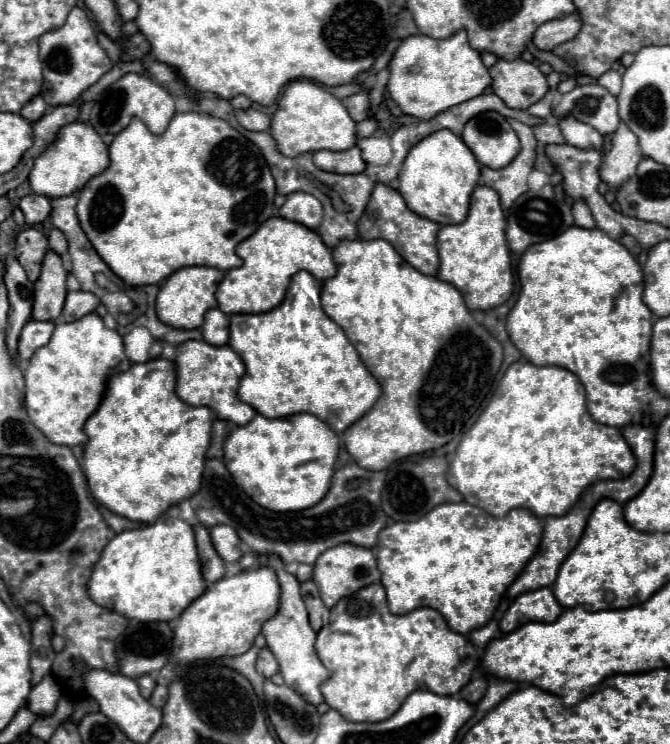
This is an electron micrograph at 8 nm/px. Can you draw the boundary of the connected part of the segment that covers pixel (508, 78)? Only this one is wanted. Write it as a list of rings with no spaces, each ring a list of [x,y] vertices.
[[[499,58],[489,74],[493,78],[493,90],[509,108],[529,108],[539,102],[549,86],[545,74],[533,64],[525,60],[503,60]]]

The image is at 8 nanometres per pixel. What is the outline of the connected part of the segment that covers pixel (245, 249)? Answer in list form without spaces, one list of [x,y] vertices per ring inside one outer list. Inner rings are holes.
[[[281,216],[269,218],[255,234],[243,240],[237,246],[237,256],[243,260],[243,264],[225,272],[225,278],[215,294],[219,310],[225,314],[263,314],[277,308],[283,302],[291,276],[299,270],[307,270],[317,280],[333,278],[337,272],[333,256],[319,234]]]

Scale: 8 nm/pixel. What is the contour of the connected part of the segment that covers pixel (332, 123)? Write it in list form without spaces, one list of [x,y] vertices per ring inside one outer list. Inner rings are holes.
[[[293,80],[287,84],[271,120],[271,136],[285,156],[299,156],[315,150],[347,150],[359,140],[357,122],[349,116],[345,104],[321,84],[309,80]]]

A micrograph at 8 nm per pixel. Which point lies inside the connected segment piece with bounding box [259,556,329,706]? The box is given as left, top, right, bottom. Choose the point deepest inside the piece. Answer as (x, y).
(291, 639)

